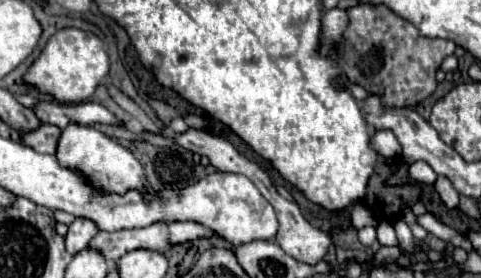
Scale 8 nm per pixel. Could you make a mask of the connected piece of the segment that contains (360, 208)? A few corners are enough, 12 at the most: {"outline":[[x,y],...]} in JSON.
{"outline":[[363,202],[353,206],[351,220],[357,228],[379,226]]}

